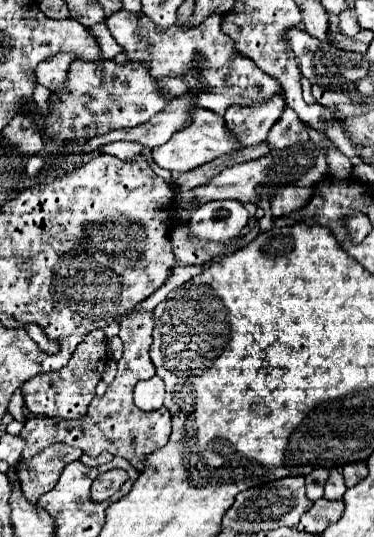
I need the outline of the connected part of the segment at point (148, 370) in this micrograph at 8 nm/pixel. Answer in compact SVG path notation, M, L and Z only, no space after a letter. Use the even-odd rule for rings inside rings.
M135 308L127 312L119 320L121 332L119 338L125 344L123 356L119 360L119 370L115 380L107 386L107 392L101 398L93 398L89 404L89 410L85 418L81 420L61 420L61 418L31 418L25 422L21 430L21 438L27 440L27 446L23 450L23 458L29 460L37 452L45 450L51 444L69 444L75 448L81 448L87 456L97 458L101 452L111 452L113 456L121 456L129 460L139 472L145 468L147 456L165 446L169 434L171 434L171 416L167 408L159 408L155 412L143 412L133 404L133 388L139 380L149 380L155 376L155 366L149 358L149 346L151 346L151 332L153 332L153 314Z

